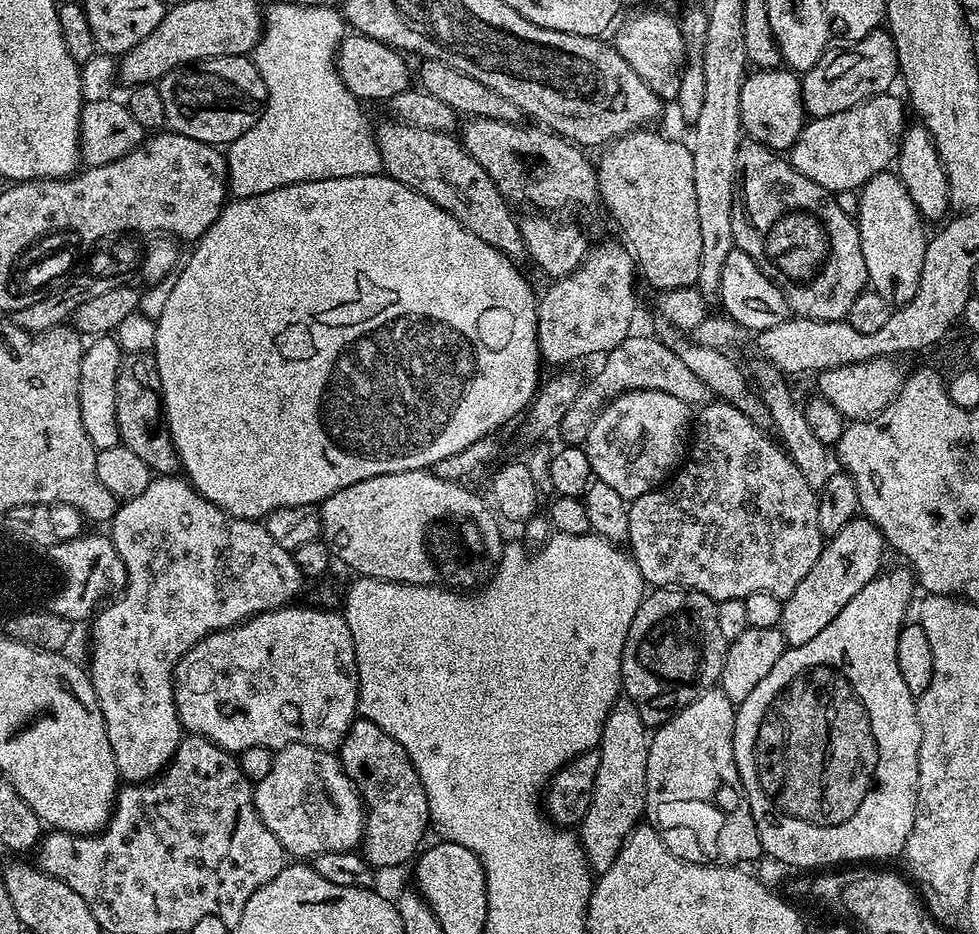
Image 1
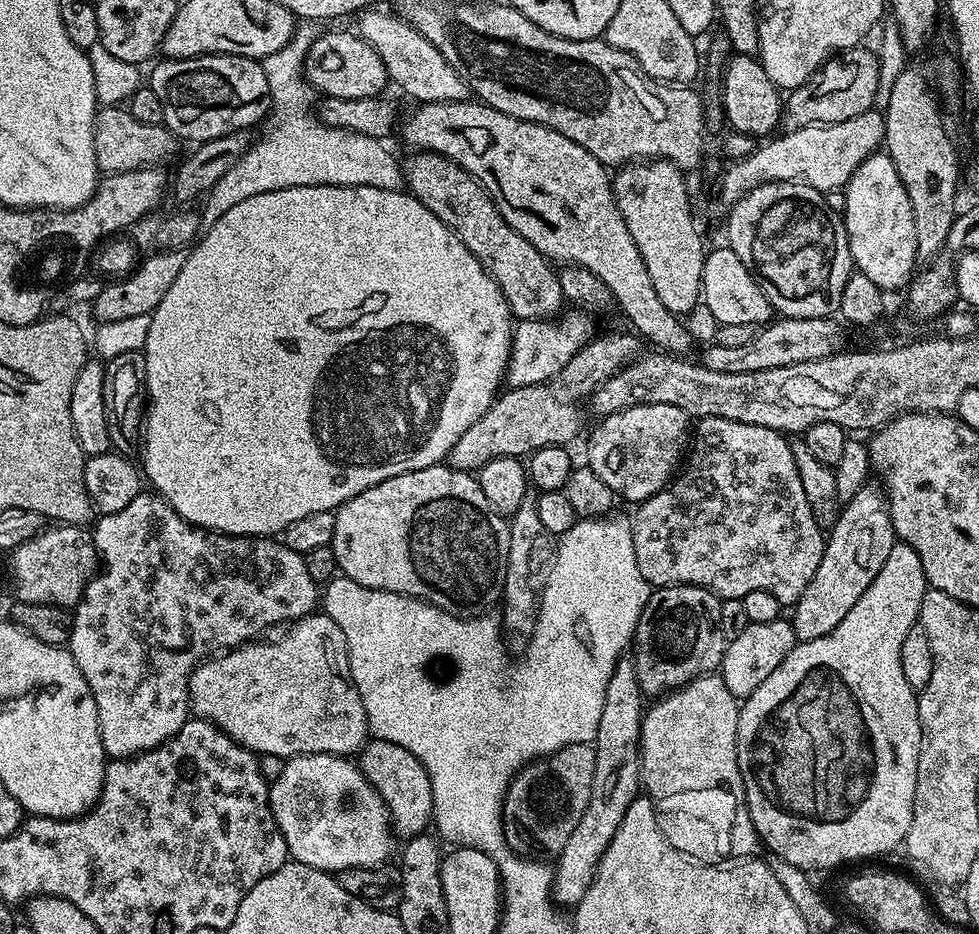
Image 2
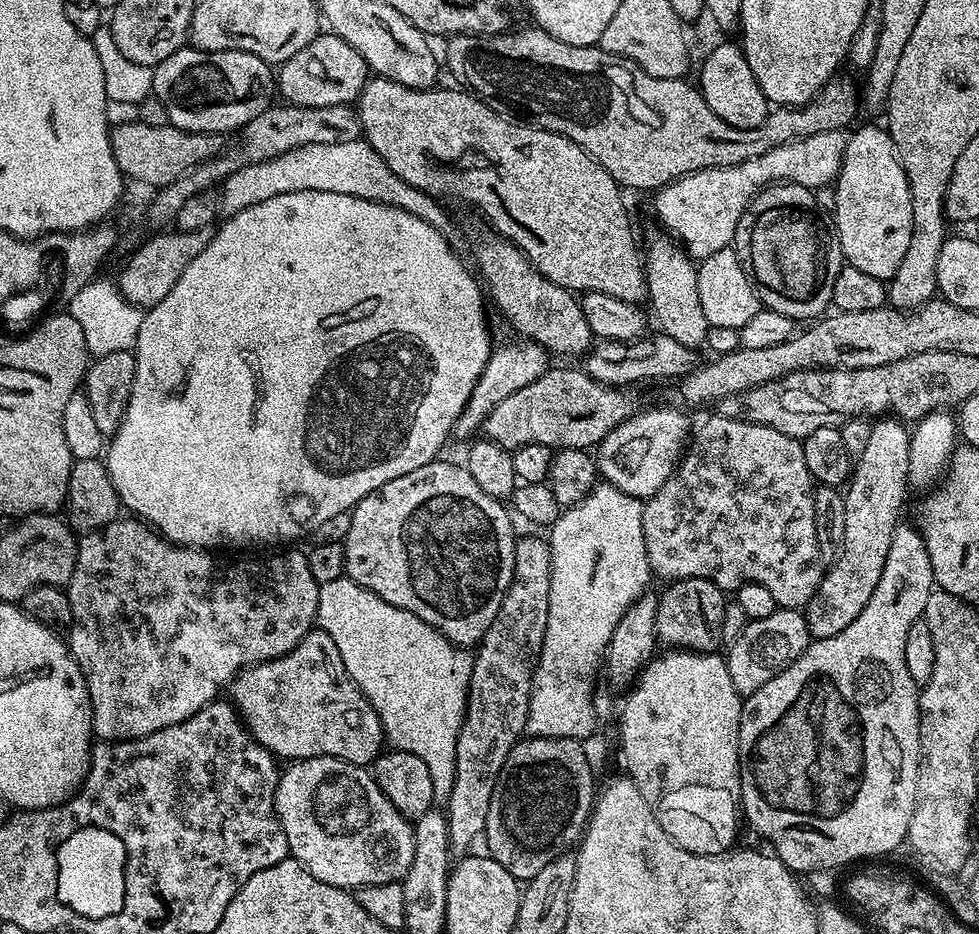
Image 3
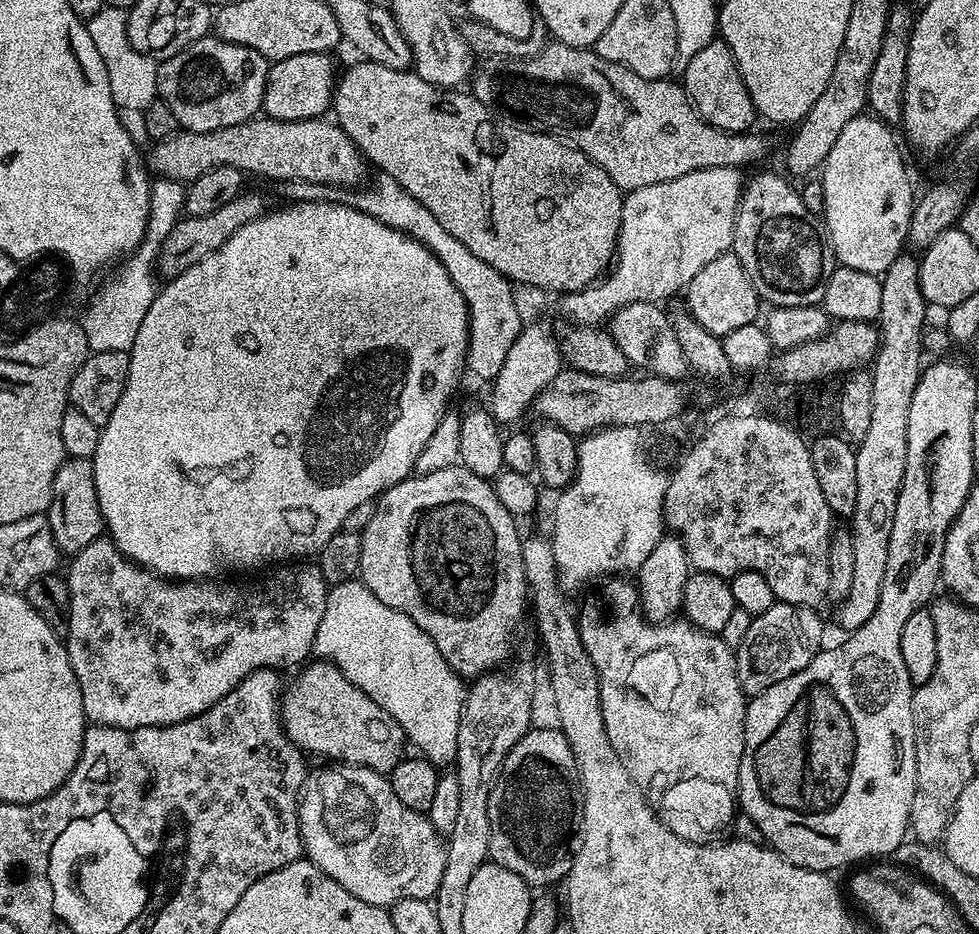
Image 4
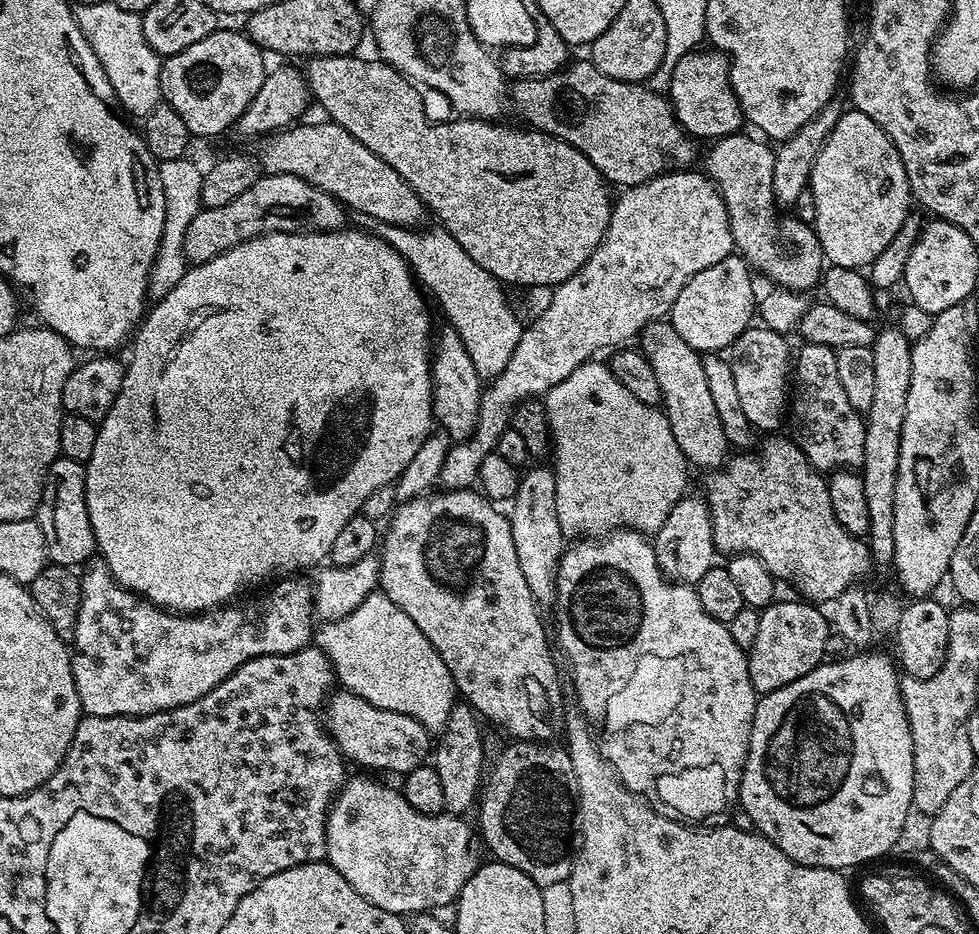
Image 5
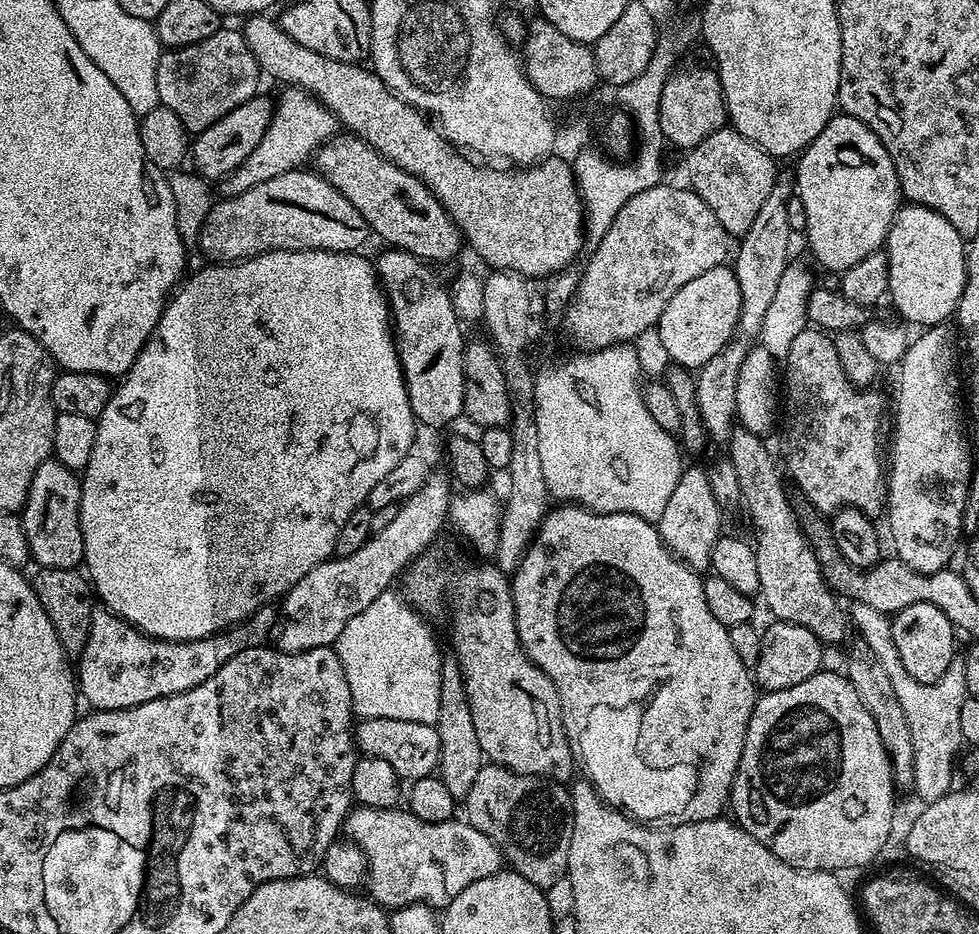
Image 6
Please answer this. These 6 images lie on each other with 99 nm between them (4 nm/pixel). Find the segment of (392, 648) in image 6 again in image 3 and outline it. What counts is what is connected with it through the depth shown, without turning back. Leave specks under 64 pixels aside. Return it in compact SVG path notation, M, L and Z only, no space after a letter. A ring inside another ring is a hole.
M347 578L335 580L334 582L326 582L320 586L318 610L316 611L316 624L318 625L319 631L330 634L330 638L334 638L334 646L338 646L338 654L342 654L342 662L346 662L346 670L350 674L350 678L359 686L363 696L374 706L374 710L382 722L385 741L387 741L387 743L397 752L418 754L418 758L422 758L422 762L426 762L426 766L430 770L430 778L434 782L434 794L436 797L446 798L449 796L455 780L456 739L459 736L459 730L463 725L464 714L467 710L468 687L471 682L473 653L465 650L463 647L451 644L438 629L434 626L430 626L426 622L422 622L422 618L410 614L405 608L390 606L390 602L378 598L378 594L374 594L370 590L358 586L358 582L354 582Z

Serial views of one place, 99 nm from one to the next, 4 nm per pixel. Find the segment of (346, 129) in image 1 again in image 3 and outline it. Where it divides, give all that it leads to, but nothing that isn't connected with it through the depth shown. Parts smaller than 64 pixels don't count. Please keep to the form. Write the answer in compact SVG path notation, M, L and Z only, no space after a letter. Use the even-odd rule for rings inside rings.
M361 138L354 142L334 142L334 146L318 146L307 144L281 156L270 158L266 162L254 162L250 166L242 166L234 174L225 178L219 187L220 211L225 217L238 214L238 210L246 210L246 206L254 206L257 202L266 202L266 198L278 198L278 194L290 194L298 190L330 190L330 194L350 194L350 198L366 198L370 202L398 206L398 210L406 210L414 214L414 218L422 218L422 222L430 222L442 238L457 254L469 251L470 244L464 241L460 228L444 213L439 199L425 192L419 192L414 186L402 182L386 162L378 155L368 141Z

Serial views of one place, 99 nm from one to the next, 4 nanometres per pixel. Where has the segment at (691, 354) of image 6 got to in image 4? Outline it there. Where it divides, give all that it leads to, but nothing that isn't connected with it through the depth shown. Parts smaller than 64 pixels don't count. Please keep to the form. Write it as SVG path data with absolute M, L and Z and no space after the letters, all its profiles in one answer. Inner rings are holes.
M725 254L714 258L714 262L706 262L698 274L688 283L686 297L688 296L687 311L692 313L692 317L710 334L723 338L730 334L730 330L738 330L738 326L746 326L757 319L756 311L762 307L762 301L756 295L754 286L742 270L742 262L738 262L735 254Z

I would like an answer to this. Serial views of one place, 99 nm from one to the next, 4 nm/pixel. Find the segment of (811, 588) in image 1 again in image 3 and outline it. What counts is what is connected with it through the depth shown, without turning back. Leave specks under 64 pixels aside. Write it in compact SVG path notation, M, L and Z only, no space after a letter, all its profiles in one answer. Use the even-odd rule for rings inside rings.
M880 418L872 424L872 433L868 444L855 457L852 475L844 492L846 506L846 542L842 546L842 554L825 571L820 580L814 598L810 598L807 608L803 609L808 623L808 635L812 640L834 638L834 634L842 634L858 614L862 614L866 602L870 602L870 594L874 594L874 586L878 586L878 578L882 578L882 566L886 566L886 554L890 554L890 542L894 538L894 530L901 523L900 507L910 493L908 471L910 470L910 432L899 419Z

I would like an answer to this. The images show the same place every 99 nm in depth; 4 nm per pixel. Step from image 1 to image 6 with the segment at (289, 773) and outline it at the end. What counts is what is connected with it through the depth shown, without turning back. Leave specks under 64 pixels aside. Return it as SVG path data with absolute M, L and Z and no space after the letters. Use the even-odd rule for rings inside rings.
M356 806L349 811L343 831L346 836L348 832L347 839L358 845L368 859L366 888L372 891L371 899L388 910L408 904L447 906L470 882L490 878L502 868L498 846L460 818L422 822L400 806Z

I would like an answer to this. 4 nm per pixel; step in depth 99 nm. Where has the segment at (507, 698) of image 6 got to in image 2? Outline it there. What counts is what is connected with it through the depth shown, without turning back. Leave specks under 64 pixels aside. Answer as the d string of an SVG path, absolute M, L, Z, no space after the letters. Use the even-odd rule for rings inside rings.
M444 462L434 466L426 466L422 470L410 470L406 474L398 474L394 478L386 478L386 482L378 482L374 486L362 490L357 496L350 498L346 503L335 509L335 513L334 538L330 546L334 550L337 569L354 582L374 590L386 590L394 594L413 596L419 600L426 601L427 604L438 606L438 610L442 610L446 614L454 614L465 618L485 615L491 609L488 607L492 603L495 605L501 599L507 572L507 556L510 554L511 530L509 521L505 517L499 516L494 510L494 506L490 506L490 502L486 502L486 494L482 494L482 486L473 473L459 472L457 468L450 468Z

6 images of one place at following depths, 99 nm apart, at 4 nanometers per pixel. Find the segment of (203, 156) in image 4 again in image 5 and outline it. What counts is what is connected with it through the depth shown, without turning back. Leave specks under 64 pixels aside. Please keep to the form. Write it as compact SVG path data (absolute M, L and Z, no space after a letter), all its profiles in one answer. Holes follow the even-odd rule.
M297 122L279 131L270 132L259 141L260 167L268 174L290 174L318 186L340 201L345 209L361 212L372 222L396 224L412 228L426 216L424 204L414 190L374 150L366 150L354 134L331 122L304 124Z

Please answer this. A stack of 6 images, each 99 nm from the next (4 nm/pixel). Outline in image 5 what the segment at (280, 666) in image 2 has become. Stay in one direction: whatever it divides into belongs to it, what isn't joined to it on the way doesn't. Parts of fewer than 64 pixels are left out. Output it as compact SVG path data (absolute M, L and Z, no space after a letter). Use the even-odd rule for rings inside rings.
M347 690L333 691L327 699L322 719L328 735L338 746L345 761L373 768L376 772L403 774L425 763L430 756L430 733L414 718L406 714L394 714L394 710L382 710Z

